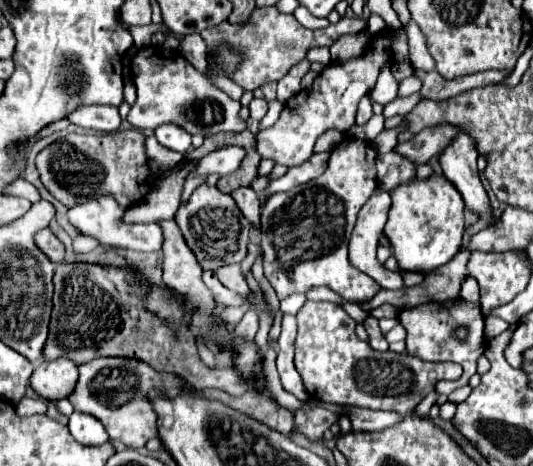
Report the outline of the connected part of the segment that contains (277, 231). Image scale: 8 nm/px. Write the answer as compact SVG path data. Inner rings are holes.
M346 138L332 150L328 168L322 176L318 176L316 180L310 180L308 184L304 184L306 188L302 188L300 192L292 196L288 192L278 192L266 198L260 210L260 226L262 226L260 246L264 252L264 276L268 278L268 282L272 284L280 300L296 292L306 294L308 290L316 286L326 286L348 302L368 302L372 296L378 294L380 286L376 286L372 278L368 278L364 272L356 270L348 262L348 236L354 228L356 214L360 206L368 200L368 196L378 188L374 162L376 162L376 148L372 142L358 140L358 138ZM338 214L344 216L344 220L334 220Z

